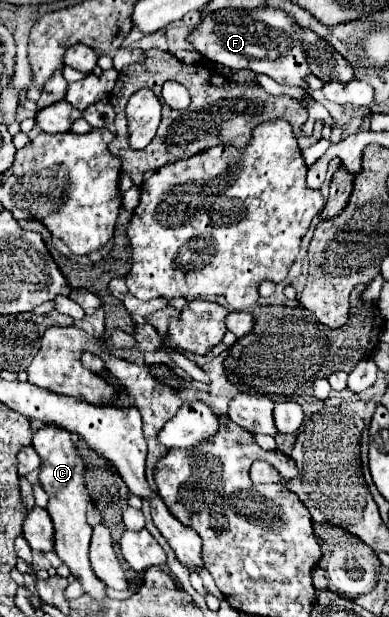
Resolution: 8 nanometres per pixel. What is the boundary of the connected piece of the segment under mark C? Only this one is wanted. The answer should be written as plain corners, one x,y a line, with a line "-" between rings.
47,424
33,434
33,448
37,450
37,454
41,458
39,482
49,496
47,512
49,512
49,516
53,520
53,528
55,528
53,552
67,564
71,574
79,580
79,584
83,586
83,590
89,596
93,596
97,600
105,600
105,584
93,574
91,564
89,564
89,554
87,554
89,540
91,540
91,526
85,520
85,510
91,500
89,500
85,480
83,480
83,470
85,470
83,458
79,456
77,446
71,442
71,434
53,424

